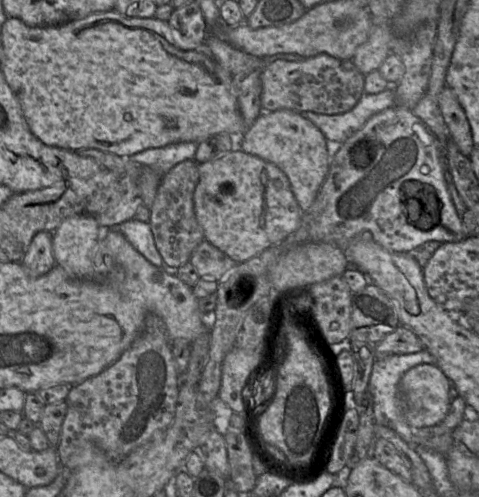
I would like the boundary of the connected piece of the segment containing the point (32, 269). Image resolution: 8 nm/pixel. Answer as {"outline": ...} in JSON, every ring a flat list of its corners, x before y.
{"outline":[[37,232,21,263,35,277,49,272,57,264,53,254,53,232]]}

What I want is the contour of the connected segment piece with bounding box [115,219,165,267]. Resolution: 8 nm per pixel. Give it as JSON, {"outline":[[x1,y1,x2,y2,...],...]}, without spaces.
{"outline":[[131,219,115,227,148,261,158,267,165,267,159,253,149,221]]}

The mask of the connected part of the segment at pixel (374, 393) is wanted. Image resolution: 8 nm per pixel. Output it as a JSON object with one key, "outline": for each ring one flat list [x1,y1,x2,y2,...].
{"outline":[[426,350,401,355,378,357,373,365,369,392,373,399,374,422,394,430,407,444,415,443,414,429,407,423,403,415,403,402,398,394,398,384,403,374,419,364,435,365,435,358]]}

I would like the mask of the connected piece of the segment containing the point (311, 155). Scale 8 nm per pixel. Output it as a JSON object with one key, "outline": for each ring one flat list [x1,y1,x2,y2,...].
{"outline":[[289,109,262,112,237,138,240,150,266,160,283,171,302,212,307,211,313,204,326,179,333,149,340,144,327,141,311,121,301,113]]}

